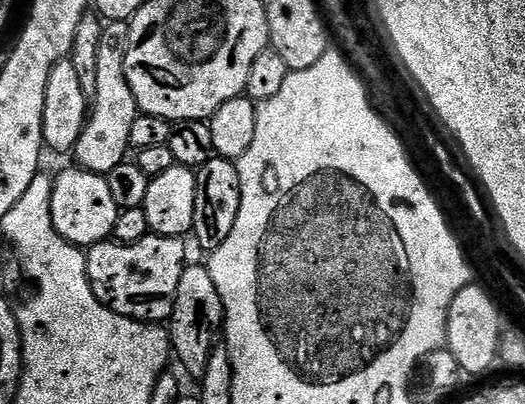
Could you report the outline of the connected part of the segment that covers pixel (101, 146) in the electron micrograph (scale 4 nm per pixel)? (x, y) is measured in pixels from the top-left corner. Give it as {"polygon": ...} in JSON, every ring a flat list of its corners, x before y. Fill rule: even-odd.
{"polygon":[[110,22,102,29,102,37,99,42,99,56,96,58,97,83,96,96,88,108,88,119,86,129,80,134,72,153,73,159,81,167,95,172,98,176,105,176,106,173,116,170,127,159,126,152,131,151,130,139,132,138,132,122,140,115,140,101,132,94,130,83,126,77,126,41,128,39,128,28,122,22]]}

